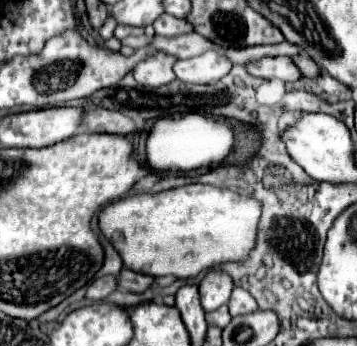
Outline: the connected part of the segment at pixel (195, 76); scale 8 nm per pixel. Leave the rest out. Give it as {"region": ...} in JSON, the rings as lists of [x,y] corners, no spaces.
{"region":[[[208,50],[206,54],[188,60],[178,60],[174,64],[176,78],[188,84],[212,84],[226,76],[230,70],[232,62],[224,54],[218,54],[216,50]]]}

